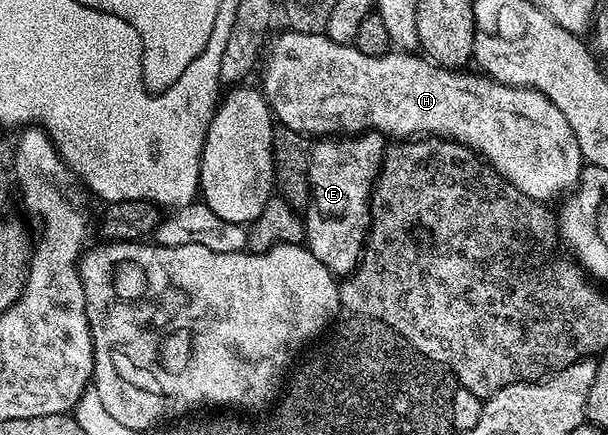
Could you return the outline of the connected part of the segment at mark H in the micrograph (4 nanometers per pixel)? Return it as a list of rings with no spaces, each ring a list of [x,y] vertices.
[[[284,31],[276,37],[276,35],[268,38],[267,44],[263,50],[263,56],[259,62],[259,74],[261,73],[261,82],[259,88],[265,95],[266,101],[269,103],[270,109],[273,111],[274,118],[284,128],[295,131],[296,133],[304,133],[313,139],[321,139],[326,135],[356,135],[366,131],[375,133],[384,133],[389,139],[421,139],[428,135],[433,139],[444,139],[447,141],[459,142],[460,145],[467,146],[470,150],[477,153],[502,178],[511,182],[519,191],[522,191],[529,198],[547,203],[551,199],[572,192],[573,189],[580,184],[581,173],[585,168],[585,160],[581,150],[579,150],[578,139],[571,130],[571,125],[567,121],[567,117],[563,115],[559,107],[555,103],[551,103],[549,99],[537,89],[519,88],[514,85],[500,84],[493,80],[492,77],[484,75],[476,75],[472,77],[468,71],[454,71],[452,69],[441,68],[440,65],[434,64],[433,61],[426,59],[424,56],[414,55],[409,51],[390,51],[382,57],[372,57],[365,55],[359,51],[354,44],[344,45],[343,43],[335,43],[330,37],[324,33],[294,33],[292,31]]]

